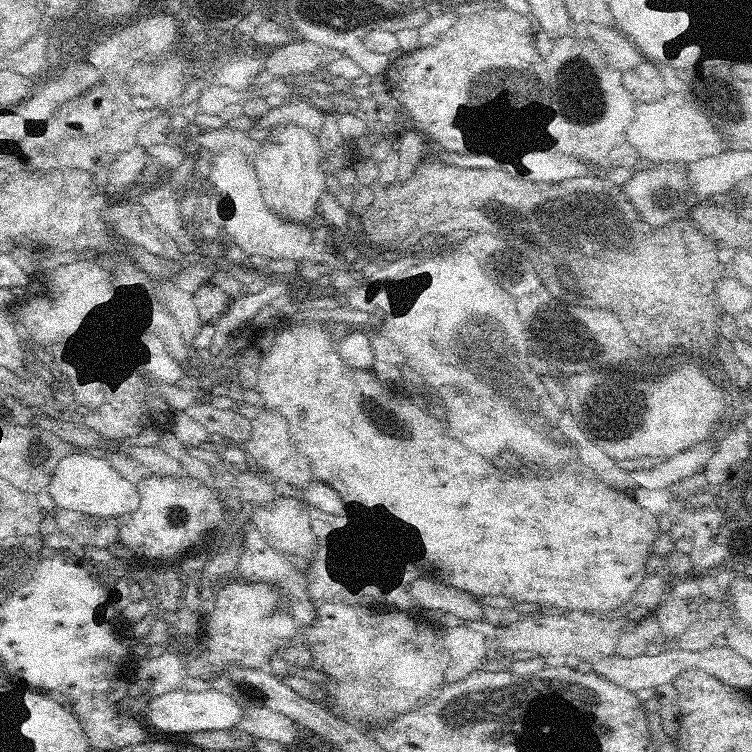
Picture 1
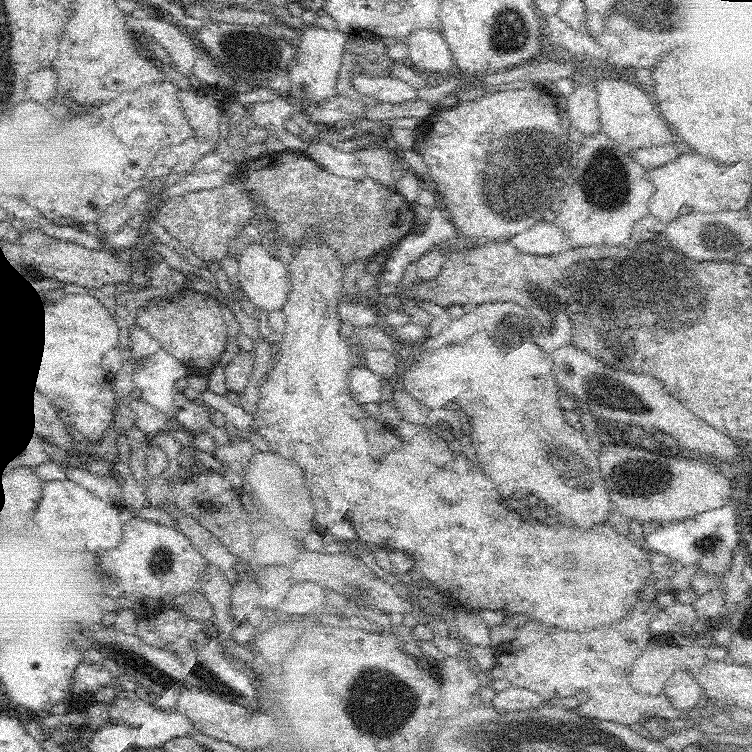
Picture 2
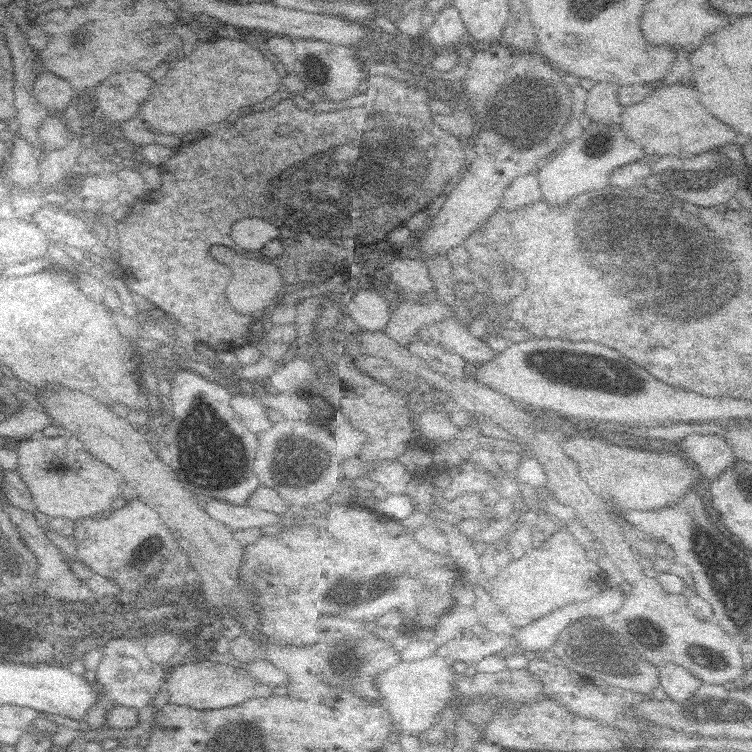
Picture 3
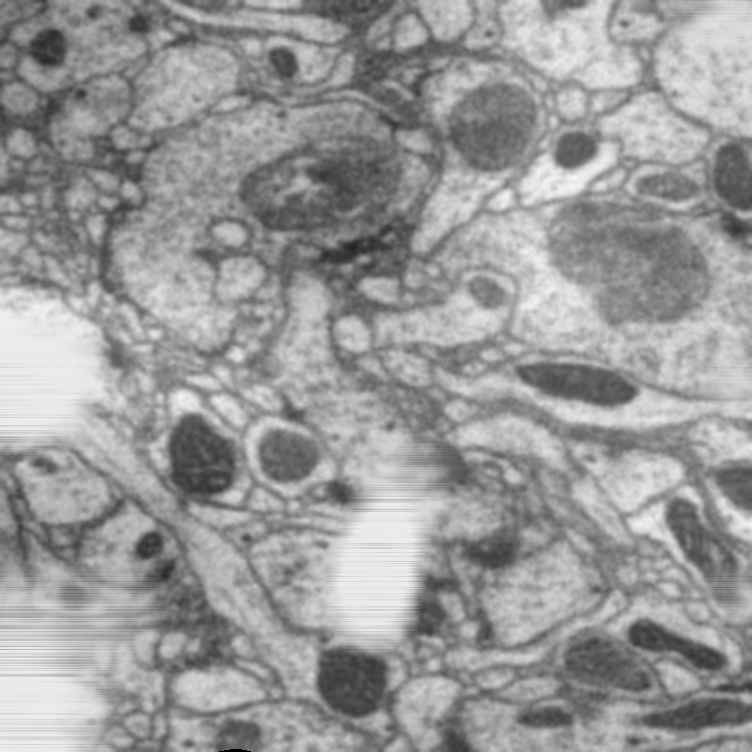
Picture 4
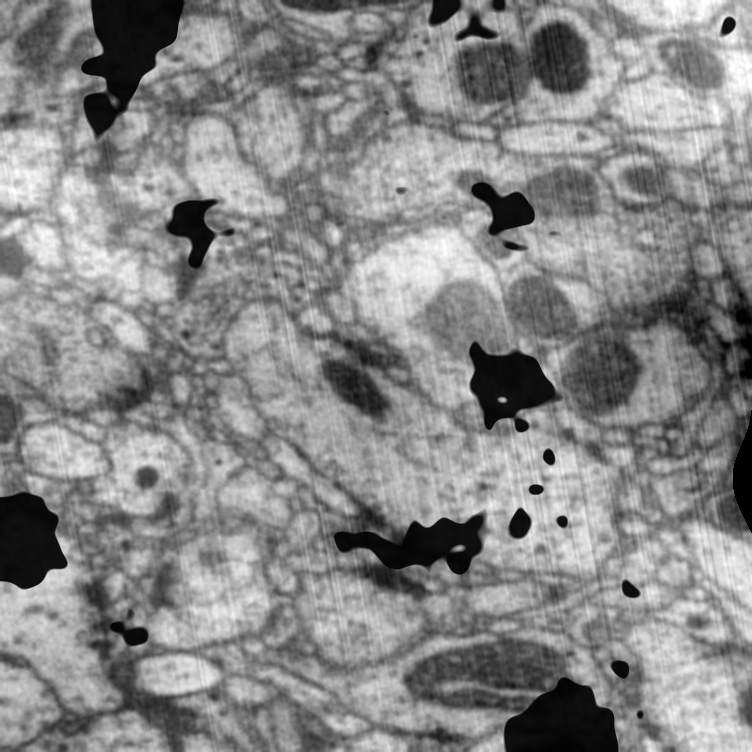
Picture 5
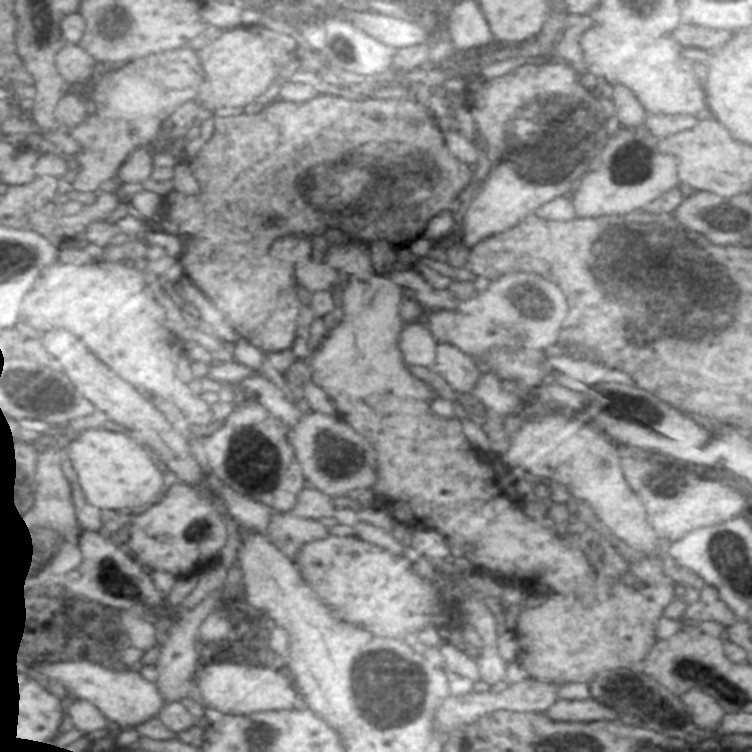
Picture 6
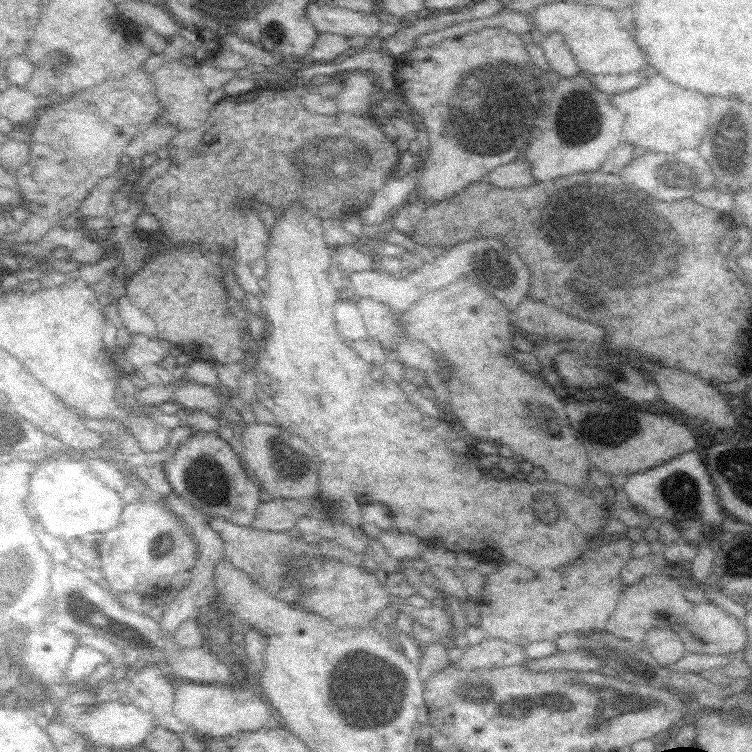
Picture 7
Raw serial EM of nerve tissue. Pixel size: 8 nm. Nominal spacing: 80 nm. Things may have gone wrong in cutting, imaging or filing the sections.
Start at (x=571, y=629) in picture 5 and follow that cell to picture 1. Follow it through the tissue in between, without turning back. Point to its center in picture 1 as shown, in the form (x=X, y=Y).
(x=632, y=645)

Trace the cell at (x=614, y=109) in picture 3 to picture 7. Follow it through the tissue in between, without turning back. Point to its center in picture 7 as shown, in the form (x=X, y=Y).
(x=559, y=56)

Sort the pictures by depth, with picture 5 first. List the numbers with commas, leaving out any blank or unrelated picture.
5, 1, 2, 7, 6, 4, 3

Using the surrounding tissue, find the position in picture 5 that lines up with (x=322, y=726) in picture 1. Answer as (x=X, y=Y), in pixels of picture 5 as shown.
(x=289, y=690)

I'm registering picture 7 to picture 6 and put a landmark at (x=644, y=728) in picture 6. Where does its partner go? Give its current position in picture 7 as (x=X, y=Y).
(x=610, y=679)

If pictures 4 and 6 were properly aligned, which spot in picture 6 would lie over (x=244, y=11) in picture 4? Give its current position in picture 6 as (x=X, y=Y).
(x=310, y=3)

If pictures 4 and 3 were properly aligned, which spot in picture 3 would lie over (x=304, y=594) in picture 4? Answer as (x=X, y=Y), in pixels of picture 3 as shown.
(x=306, y=597)

